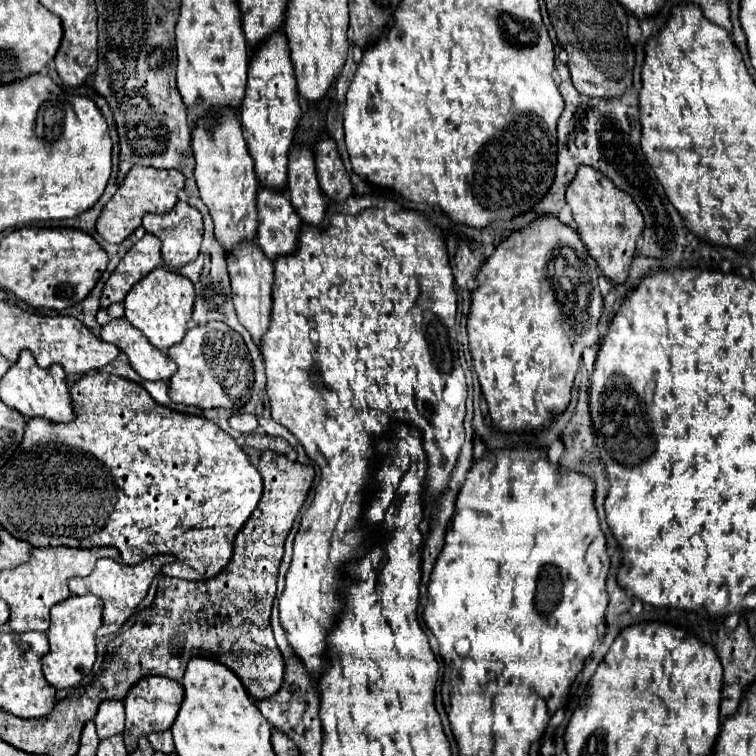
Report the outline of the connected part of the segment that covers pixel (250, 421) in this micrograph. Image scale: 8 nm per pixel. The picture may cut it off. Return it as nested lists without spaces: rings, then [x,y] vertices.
[[[235,412],[229,418],[229,426],[241,434],[253,434],[257,430],[257,418],[253,414],[245,414],[245,412]]]

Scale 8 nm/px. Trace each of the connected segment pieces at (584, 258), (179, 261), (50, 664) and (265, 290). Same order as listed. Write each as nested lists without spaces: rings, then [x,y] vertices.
[[[541,216],[525,230],[513,232],[497,244],[477,278],[479,288],[471,296],[467,320],[469,352],[487,400],[493,428],[507,434],[539,432],[567,410],[583,348],[595,346],[599,340],[597,324],[603,312],[603,298],[597,286],[597,262],[589,256],[575,230],[553,216]]]
[[[177,202],[167,214],[143,216],[143,228],[163,242],[161,254],[167,268],[179,268],[197,258],[203,238],[203,220],[201,212],[187,202]]]
[[[69,596],[51,608],[51,626],[47,630],[49,652],[43,656],[43,674],[57,690],[81,682],[95,664],[95,632],[103,622],[103,600],[97,596]]]
[[[239,244],[235,252],[227,256],[229,276],[231,276],[231,288],[233,288],[233,304],[239,316],[239,322],[249,330],[253,342],[261,346],[263,336],[269,330],[269,318],[271,318],[271,286],[273,286],[273,264],[267,260],[267,256],[261,252],[257,244]]]

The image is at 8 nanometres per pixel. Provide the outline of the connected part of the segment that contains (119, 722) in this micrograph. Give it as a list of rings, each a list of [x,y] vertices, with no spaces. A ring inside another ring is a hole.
[[[107,700],[107,702],[99,704],[95,724],[97,724],[97,734],[99,734],[101,740],[111,738],[115,734],[121,734],[123,732],[123,722],[125,722],[123,702]]]

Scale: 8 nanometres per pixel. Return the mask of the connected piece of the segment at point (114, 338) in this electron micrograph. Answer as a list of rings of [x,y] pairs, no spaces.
[[[125,318],[111,320],[101,328],[101,340],[123,350],[129,356],[131,366],[145,380],[169,380],[177,370],[177,364],[165,352],[151,346],[149,340]]]

